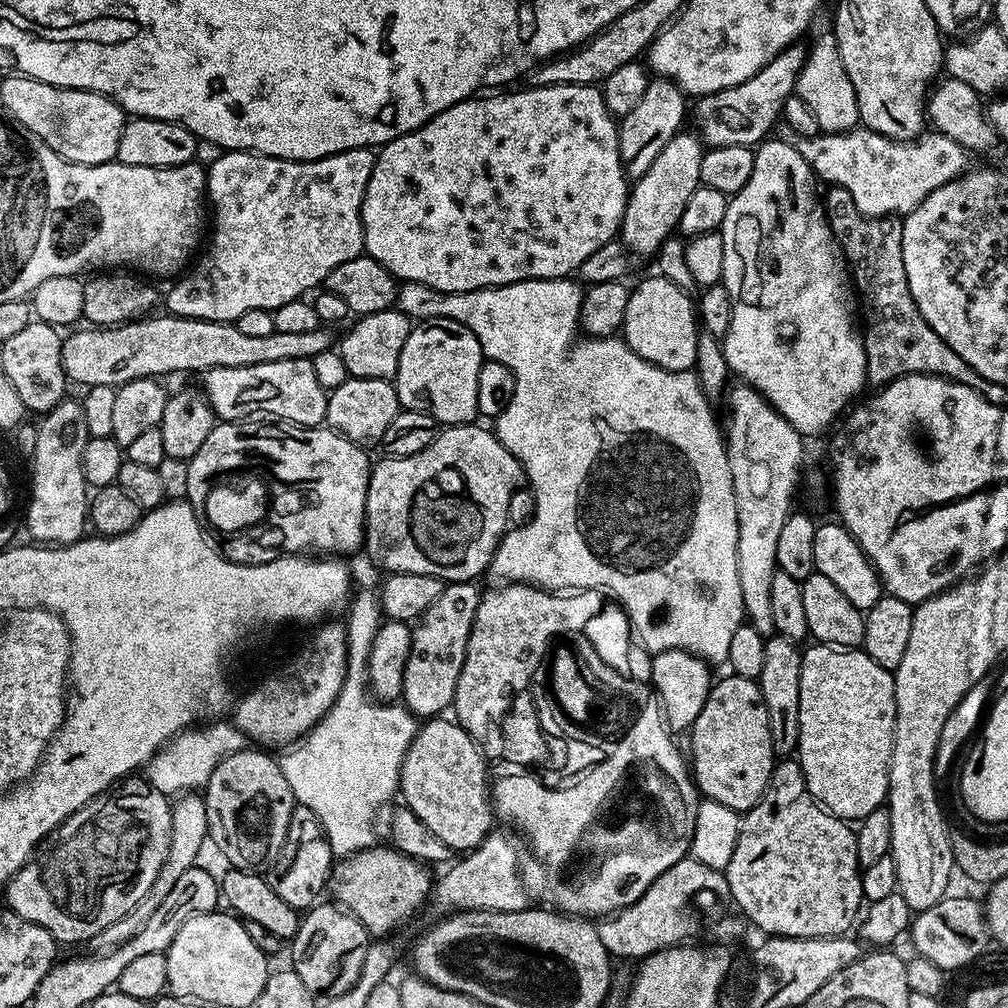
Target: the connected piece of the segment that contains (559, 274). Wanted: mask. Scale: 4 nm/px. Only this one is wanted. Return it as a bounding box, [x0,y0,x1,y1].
[362,84,630,292]

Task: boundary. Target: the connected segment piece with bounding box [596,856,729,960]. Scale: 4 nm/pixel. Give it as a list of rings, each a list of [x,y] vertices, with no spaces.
[[[687,856],[660,874],[633,905],[601,919],[596,927],[598,938],[614,958],[641,960],[667,948],[677,947],[689,941],[686,939],[698,928],[698,920],[686,904],[698,894],[708,891],[718,898],[727,899],[727,875],[721,869],[708,867],[695,857]]]

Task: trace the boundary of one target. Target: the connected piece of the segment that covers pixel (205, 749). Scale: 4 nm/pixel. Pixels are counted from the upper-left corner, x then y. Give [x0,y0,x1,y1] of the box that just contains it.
[142,722,246,798]

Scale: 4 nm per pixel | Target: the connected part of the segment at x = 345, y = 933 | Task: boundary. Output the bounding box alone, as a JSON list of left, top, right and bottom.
[290,902,370,998]

